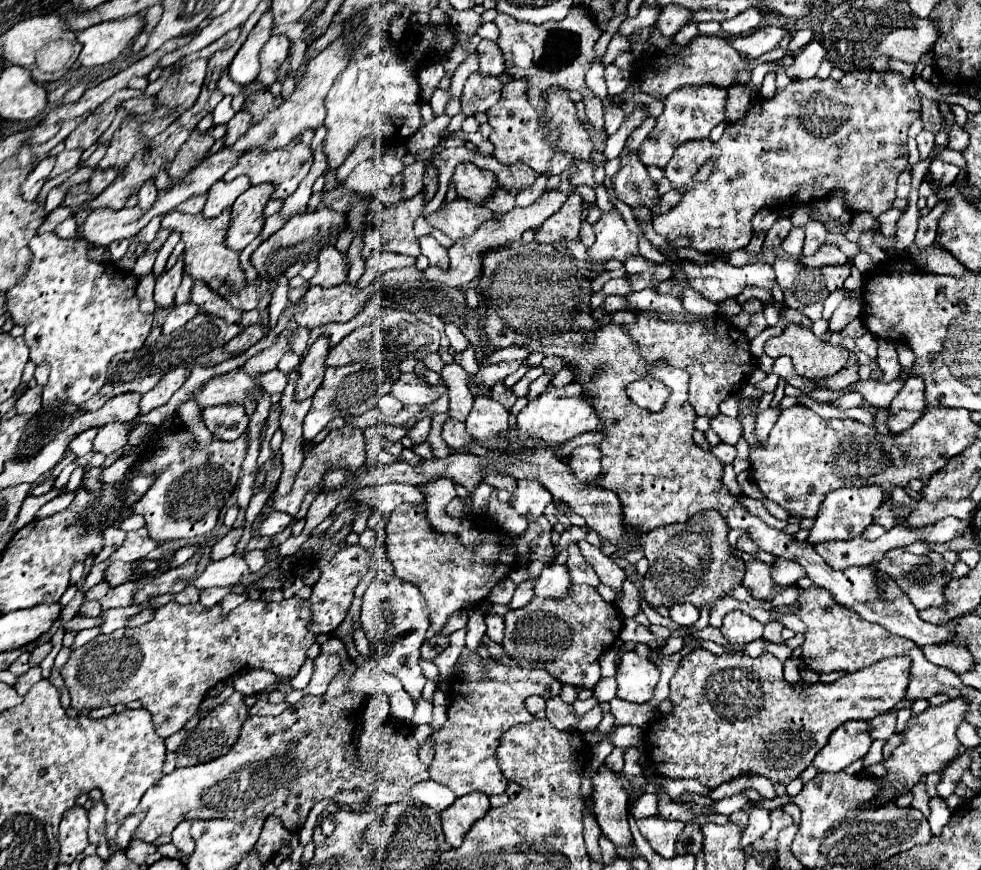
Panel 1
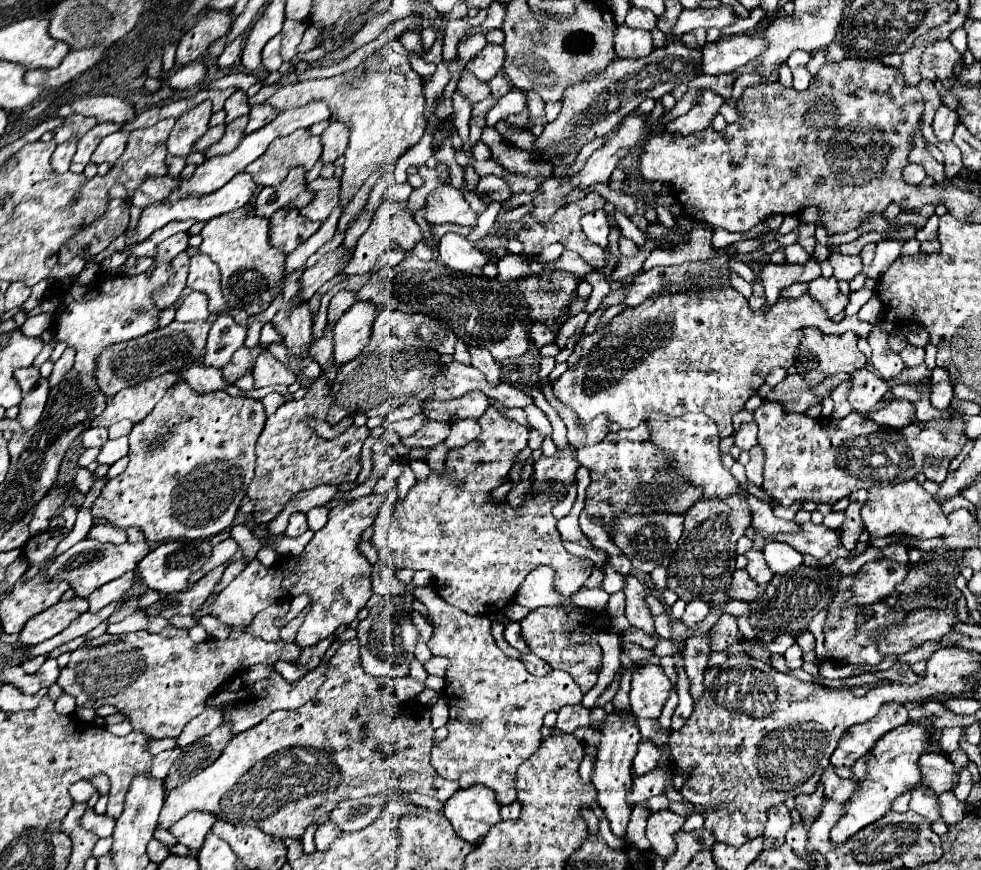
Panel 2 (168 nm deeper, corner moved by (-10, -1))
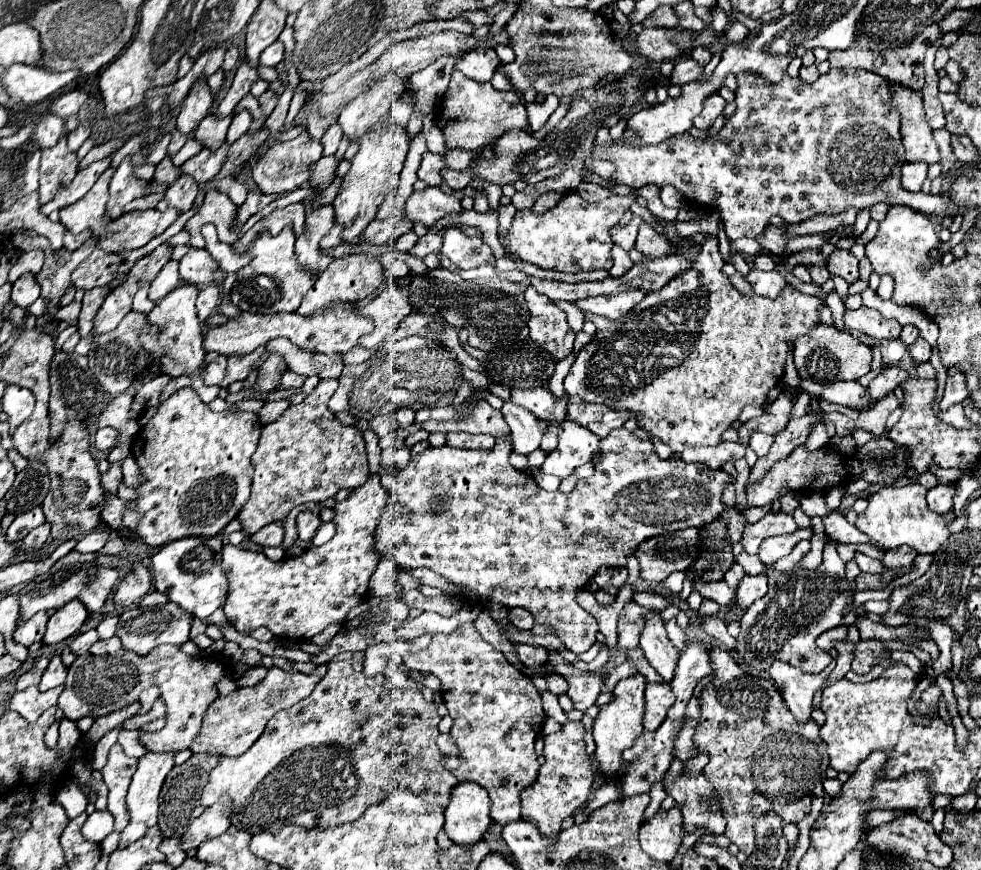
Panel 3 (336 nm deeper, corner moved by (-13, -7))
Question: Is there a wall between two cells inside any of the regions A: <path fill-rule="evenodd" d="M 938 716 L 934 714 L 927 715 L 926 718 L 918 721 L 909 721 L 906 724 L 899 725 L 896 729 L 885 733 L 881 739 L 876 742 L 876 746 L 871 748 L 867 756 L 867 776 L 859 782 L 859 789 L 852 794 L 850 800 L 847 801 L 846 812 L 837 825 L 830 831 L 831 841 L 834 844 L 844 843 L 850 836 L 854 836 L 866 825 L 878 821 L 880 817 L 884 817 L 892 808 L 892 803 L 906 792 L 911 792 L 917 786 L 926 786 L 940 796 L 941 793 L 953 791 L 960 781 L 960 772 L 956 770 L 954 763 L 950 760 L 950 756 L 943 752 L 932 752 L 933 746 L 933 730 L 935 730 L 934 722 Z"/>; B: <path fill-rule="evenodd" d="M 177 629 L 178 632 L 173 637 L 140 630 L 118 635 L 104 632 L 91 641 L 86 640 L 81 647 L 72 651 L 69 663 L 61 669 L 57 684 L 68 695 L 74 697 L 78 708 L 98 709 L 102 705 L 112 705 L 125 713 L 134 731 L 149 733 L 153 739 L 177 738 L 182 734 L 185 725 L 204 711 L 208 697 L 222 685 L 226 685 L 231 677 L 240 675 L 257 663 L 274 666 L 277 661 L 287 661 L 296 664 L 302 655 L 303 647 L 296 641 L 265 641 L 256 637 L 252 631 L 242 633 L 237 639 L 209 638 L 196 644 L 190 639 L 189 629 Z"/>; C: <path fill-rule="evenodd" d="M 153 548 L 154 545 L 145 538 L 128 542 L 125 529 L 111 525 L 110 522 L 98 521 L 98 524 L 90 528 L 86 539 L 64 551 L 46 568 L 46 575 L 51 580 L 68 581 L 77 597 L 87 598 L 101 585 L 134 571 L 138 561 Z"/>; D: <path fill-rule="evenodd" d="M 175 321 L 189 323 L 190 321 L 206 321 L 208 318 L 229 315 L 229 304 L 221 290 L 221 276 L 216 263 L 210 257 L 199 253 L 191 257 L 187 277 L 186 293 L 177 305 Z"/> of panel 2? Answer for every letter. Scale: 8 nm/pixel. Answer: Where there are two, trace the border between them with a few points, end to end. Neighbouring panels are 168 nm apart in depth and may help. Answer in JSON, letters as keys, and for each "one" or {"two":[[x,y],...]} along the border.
{"A":{"two":[[931,751],[925,752],[918,760],[919,769],[922,774],[919,785]]},"B":"one","C":{"two":[[87,538],[91,537],[99,542],[127,542]]},"D":{"two":[[186,291],[189,289],[201,291],[207,298],[207,309],[212,316]]}}

